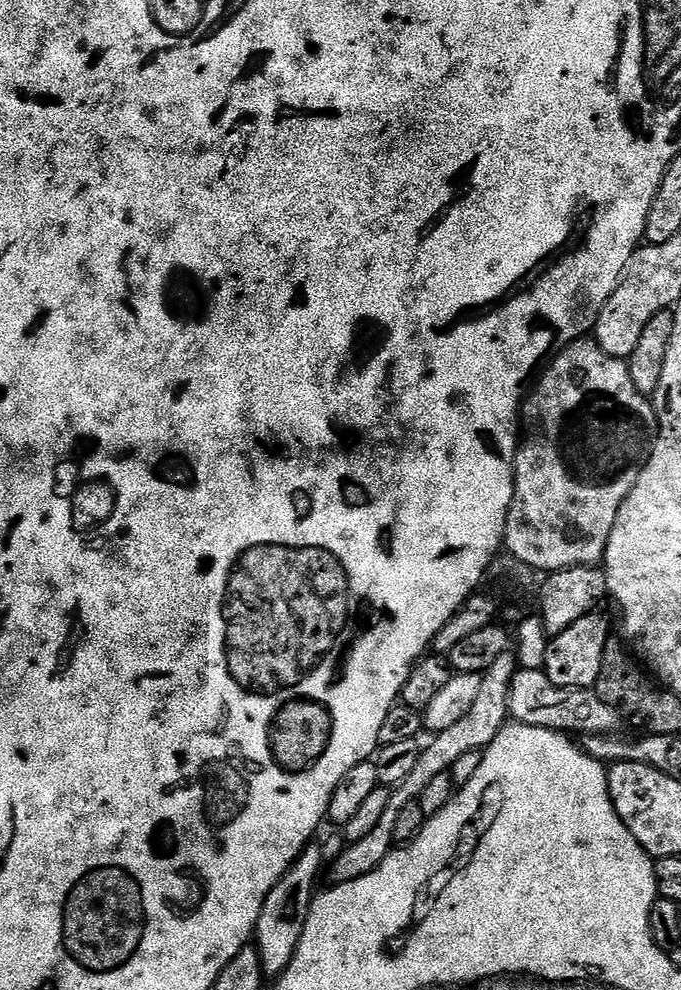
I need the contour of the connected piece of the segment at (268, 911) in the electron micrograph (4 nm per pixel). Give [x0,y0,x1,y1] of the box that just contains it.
[254,842,324,974]

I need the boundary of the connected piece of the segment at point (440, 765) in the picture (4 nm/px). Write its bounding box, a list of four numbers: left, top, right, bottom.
[332,651,518,882]

